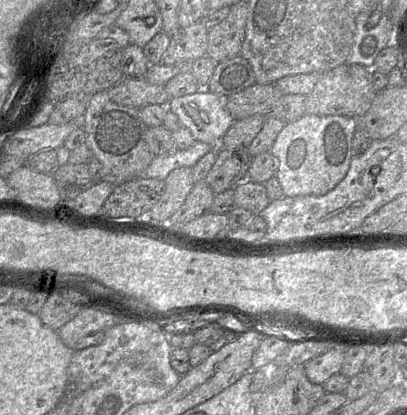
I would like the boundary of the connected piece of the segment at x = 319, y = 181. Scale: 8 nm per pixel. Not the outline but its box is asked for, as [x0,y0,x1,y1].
[270,114,358,197]

